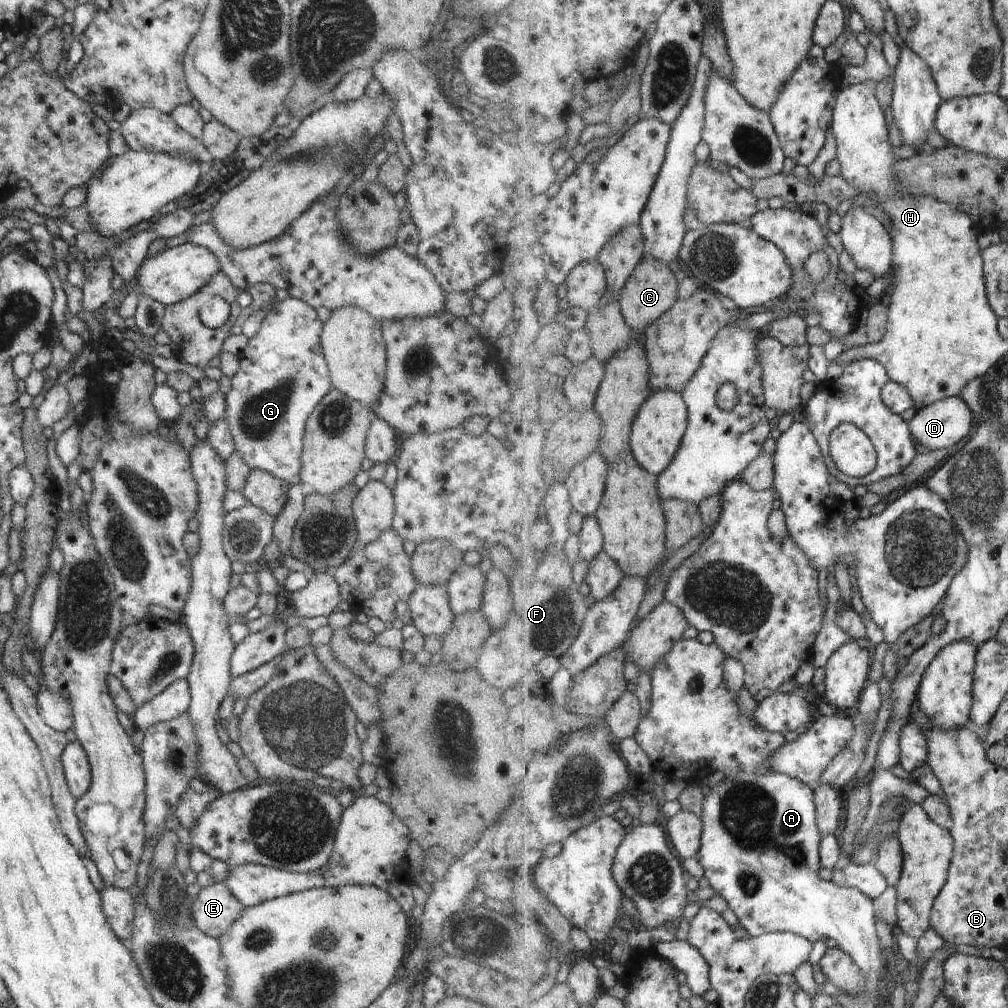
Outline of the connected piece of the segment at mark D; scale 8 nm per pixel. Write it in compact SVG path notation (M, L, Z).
M960 396L919 408L909 422L922 451L948 450L962 442L974 428L975 414Z

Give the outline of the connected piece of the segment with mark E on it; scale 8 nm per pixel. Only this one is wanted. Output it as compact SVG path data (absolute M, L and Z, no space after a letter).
M222 883L202 887L192 900L194 924L208 936L216 938L220 938L246 910Z

